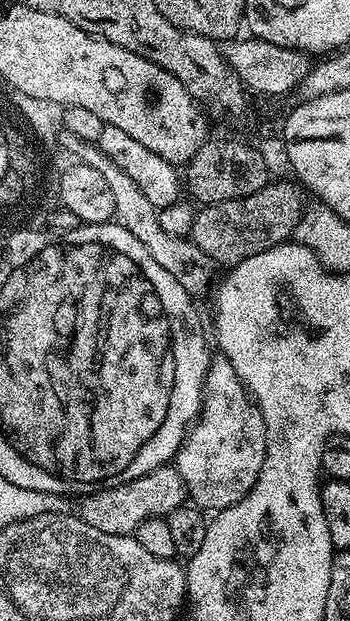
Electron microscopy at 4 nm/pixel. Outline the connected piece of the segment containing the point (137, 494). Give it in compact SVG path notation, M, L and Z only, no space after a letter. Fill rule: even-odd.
M166 464L135 480L127 480L115 488L86 494L80 499L80 502L79 516L87 524L91 524L91 528L99 528L99 532L108 534L133 536L136 535L139 524L143 524L143 520L164 518L175 508L186 505L187 491L176 465Z

